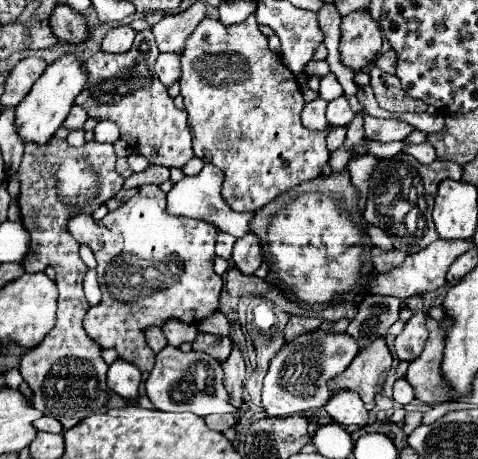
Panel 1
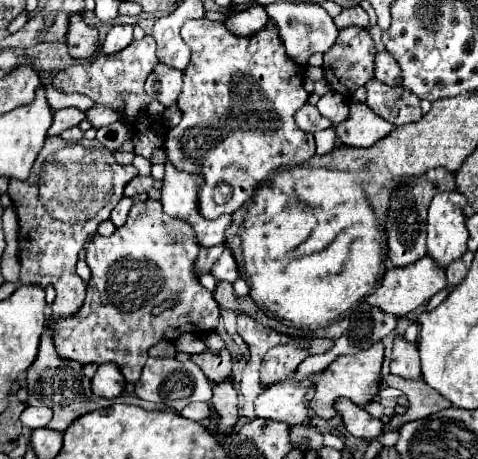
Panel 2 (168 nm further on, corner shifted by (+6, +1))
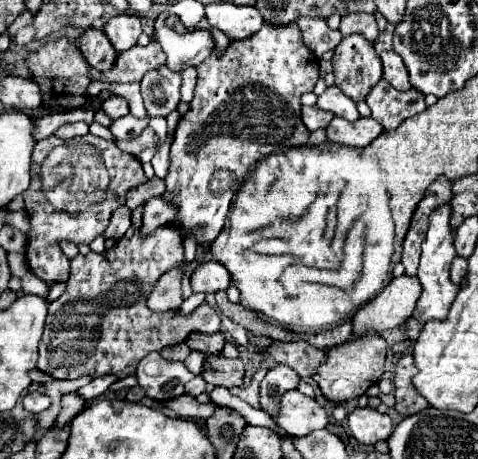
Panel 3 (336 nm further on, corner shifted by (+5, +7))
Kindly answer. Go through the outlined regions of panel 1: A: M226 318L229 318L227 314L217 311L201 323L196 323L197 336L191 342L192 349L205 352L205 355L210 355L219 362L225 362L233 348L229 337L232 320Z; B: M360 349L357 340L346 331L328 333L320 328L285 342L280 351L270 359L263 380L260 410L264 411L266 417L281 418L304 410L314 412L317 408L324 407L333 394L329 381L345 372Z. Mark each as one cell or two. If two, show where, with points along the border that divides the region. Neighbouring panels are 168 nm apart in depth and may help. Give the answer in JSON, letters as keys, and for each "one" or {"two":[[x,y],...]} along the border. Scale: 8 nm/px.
{"A":{"two":[[197,331],[208,331],[228,336]]},"B":"one"}

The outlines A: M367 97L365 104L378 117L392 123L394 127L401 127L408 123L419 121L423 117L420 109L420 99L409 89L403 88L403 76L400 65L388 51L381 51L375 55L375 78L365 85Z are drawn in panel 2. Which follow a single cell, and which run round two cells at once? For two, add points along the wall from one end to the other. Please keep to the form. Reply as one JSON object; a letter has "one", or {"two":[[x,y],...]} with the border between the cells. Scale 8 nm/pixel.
{"A":{"two":[[374,78],[385,84],[402,86]]}}

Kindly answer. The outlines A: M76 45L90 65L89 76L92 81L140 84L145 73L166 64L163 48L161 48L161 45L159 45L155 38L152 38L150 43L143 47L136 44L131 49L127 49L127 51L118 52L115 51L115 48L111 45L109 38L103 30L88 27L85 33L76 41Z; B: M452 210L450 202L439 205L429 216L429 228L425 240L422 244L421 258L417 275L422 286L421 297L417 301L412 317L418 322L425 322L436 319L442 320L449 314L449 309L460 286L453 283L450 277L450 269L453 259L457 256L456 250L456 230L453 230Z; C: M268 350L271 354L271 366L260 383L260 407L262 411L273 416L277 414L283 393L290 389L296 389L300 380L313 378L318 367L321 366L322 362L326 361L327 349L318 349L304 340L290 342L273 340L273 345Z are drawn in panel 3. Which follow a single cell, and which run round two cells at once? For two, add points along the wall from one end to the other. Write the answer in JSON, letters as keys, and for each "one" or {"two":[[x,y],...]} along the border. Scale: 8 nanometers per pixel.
{"A":{"two":[[118,52],[107,69],[98,70],[90,68]]},"B":"one","C":{"two":[[271,363],[276,361],[288,364],[301,379]]}}

